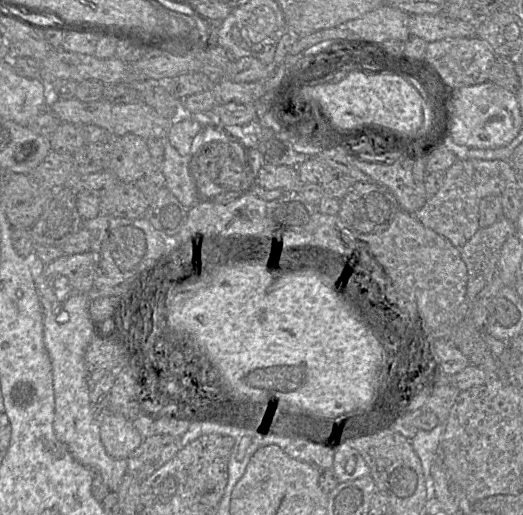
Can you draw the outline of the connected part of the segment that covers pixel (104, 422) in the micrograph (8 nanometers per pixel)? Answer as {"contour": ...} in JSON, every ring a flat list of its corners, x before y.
{"contour":[[107,411,99,415,99,433,107,454,115,459,127,459,144,439,132,421]]}

